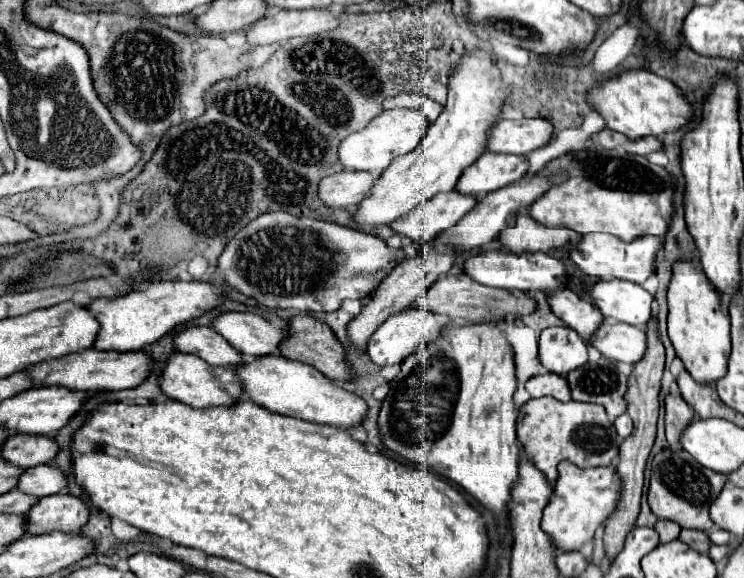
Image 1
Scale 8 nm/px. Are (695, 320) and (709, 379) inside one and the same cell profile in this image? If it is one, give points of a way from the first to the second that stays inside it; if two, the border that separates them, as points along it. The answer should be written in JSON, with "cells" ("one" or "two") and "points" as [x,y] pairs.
{"cells":"one","points":[[712,364]]}

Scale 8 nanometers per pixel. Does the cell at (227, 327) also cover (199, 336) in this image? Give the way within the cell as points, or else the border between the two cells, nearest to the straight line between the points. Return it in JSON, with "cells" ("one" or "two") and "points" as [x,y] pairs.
{"cells":"two","points":[[212,325],[232,347],[241,351],[247,360]]}

